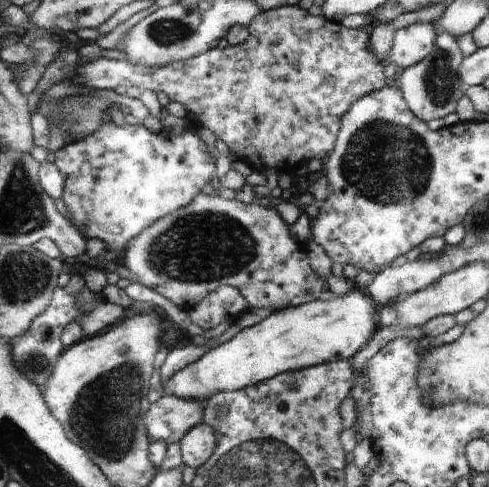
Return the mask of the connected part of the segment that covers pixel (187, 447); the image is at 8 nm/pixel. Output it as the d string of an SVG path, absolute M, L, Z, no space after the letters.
M204 422L193 426L179 442L184 465L197 469L212 456L216 446L216 435Z

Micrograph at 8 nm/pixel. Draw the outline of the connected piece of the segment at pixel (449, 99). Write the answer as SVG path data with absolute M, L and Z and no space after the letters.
M440 33L435 47L420 62L397 75L398 88L414 116L428 122L455 112L458 101L465 95L468 87L459 75L459 66L463 58L463 52L456 39L451 34Z

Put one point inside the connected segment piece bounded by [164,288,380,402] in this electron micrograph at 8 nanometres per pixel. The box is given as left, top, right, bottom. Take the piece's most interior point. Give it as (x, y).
(299, 337)

